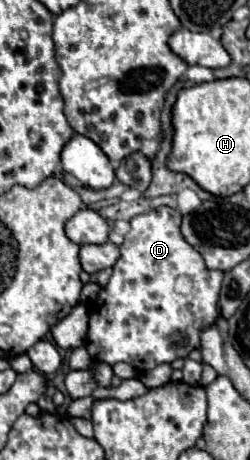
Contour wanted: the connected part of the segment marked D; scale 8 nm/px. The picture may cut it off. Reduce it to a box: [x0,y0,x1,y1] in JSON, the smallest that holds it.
[86,206,224,370]

